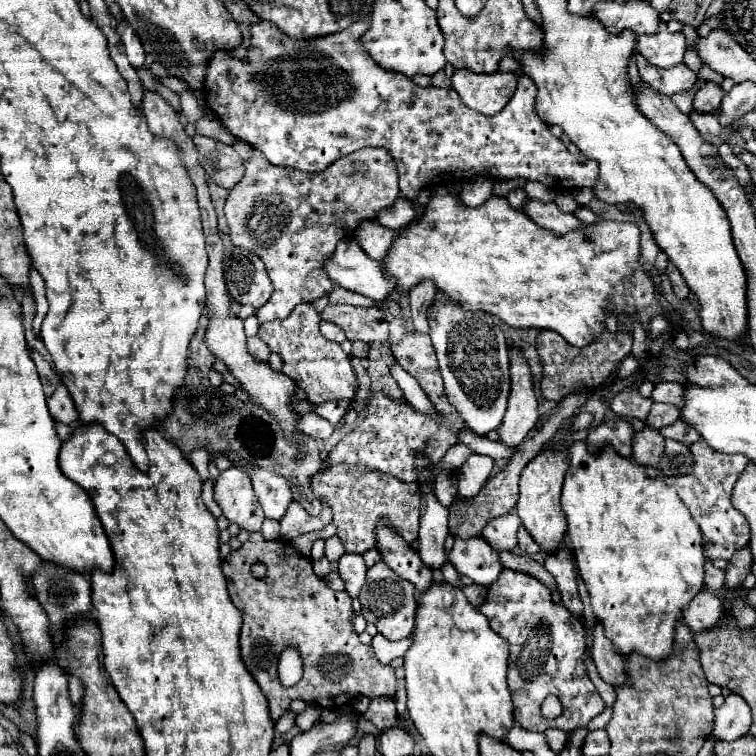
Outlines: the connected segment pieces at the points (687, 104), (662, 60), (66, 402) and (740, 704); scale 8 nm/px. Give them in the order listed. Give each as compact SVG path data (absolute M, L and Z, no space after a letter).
M685 90L685 92L679 92L679 94L671 96L671 100L679 110L683 110L685 114L691 114L693 112L693 96L695 96L693 90Z
M667 28L657 30L655 34L637 36L635 50L643 54L651 64L659 68L671 68L683 64L683 56L687 50L687 40L683 32L667 32Z
M59 384L57 390L53 392L53 396L47 398L47 406L49 406L53 418L61 420L63 424L73 424L79 418L75 404L73 404L73 400L71 400L71 396L63 384Z
M729 694L721 708L715 712L715 736L719 740L737 740L739 736L745 736L751 726L751 710L747 702L737 696Z

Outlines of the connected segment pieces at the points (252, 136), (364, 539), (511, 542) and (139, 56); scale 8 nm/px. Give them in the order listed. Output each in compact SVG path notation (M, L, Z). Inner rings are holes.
M271 22L249 26L251 40L247 60L239 60L225 50L213 54L207 64L205 100L219 116L221 124L239 140L263 150L269 162L277 166L293 166L301 172L321 172L337 158L343 158L363 146L383 146L401 162L399 188L409 200L415 200L421 188L445 184L449 180L463 182L473 176L491 176L497 170L499 180L525 178L541 182L549 188L595 188L599 180L599 164L583 154L569 154L567 146L549 132L549 126L535 114L535 84L527 76L519 76L517 90L509 104L491 116L483 116L467 108L453 88L417 86L403 74L383 70L359 44L359 36L369 28L369 22L355 22L339 34L323 38L295 40L277 30Z
M333 466L317 472L311 478L313 494L327 502L333 512L333 524L337 526L337 536L349 554L363 554L369 548L375 548L373 528L379 518L387 518L393 528L407 540L418 538L420 527L420 492L415 482L405 484L397 478L383 474L379 470L355 470Z
M511 510L511 514L503 514L503 518L491 520L483 530L483 538L499 552L513 550L515 548L515 532L519 526L521 526L519 516L515 514L515 510Z
M121 20L119 26L117 26L117 34L121 36L121 42L125 46L125 52L127 52L127 58L131 62L131 66L133 68L141 68L143 62L145 62L145 50L143 50L141 40L137 38L135 30L131 30L131 24Z

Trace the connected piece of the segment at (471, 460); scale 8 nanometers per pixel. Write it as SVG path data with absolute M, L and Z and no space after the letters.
M469 456L459 470L459 494L465 498L475 496L489 478L493 464L495 460L491 456Z

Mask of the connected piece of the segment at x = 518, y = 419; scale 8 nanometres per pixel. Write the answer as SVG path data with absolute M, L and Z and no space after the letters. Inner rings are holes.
M511 350L511 394L503 424L497 430L499 442L509 448L517 448L537 422L539 412L529 366L517 350Z

